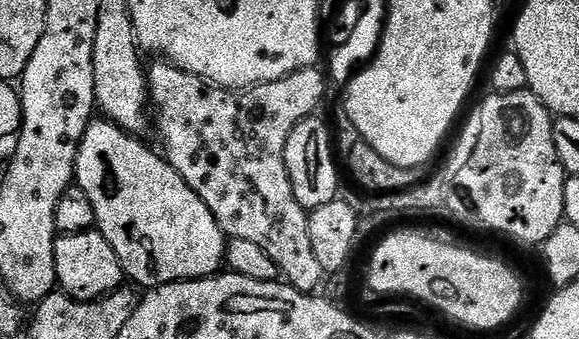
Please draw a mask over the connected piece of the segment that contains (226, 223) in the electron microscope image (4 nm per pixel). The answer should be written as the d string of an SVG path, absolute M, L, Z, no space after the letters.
M169 62L154 63L158 64L149 65L148 68L148 100L152 105L153 123L154 120L158 123L158 140L162 143L163 148L161 148L161 151L164 153L164 158L172 166L172 170L176 170L176 174L180 174L180 178L184 178L184 182L188 182L188 186L192 186L194 193L205 202L208 210L212 210L216 222L229 239L244 238L247 242L253 242L254 245L260 246L260 250L264 250L264 254L268 254L268 258L272 258L272 262L276 262L279 273L283 277L287 276L290 279L289 287L293 291L310 294L318 290L318 287L322 284L322 279L324 279L324 273L320 262L316 262L316 253L312 251L312 238L308 238L307 209L302 208L300 202L296 202L296 194L292 194L292 182L288 178L284 150L288 142L288 134L292 134L292 130L296 130L296 126L300 121L309 120L317 113L314 111L321 106L322 99L326 96L327 77L325 75L322 77L318 73L319 69L317 67L301 68L299 72L293 72L290 76L273 80L267 84L258 84L254 88L247 88L237 92L228 88L220 88L216 84L210 84L207 80L201 80L199 76L189 75Z

